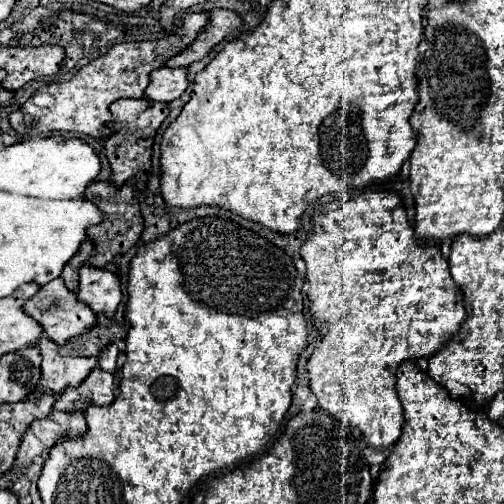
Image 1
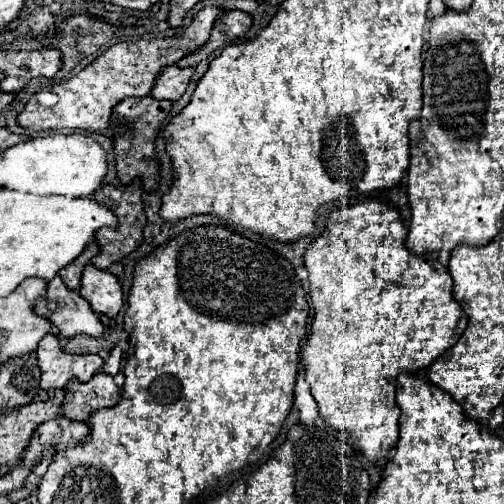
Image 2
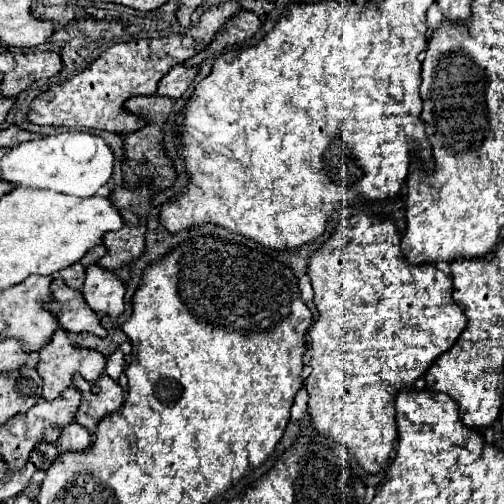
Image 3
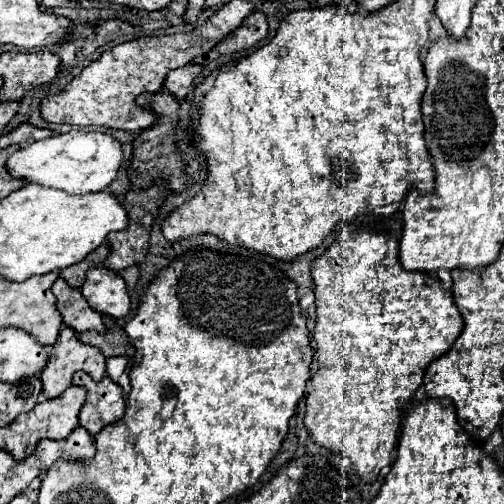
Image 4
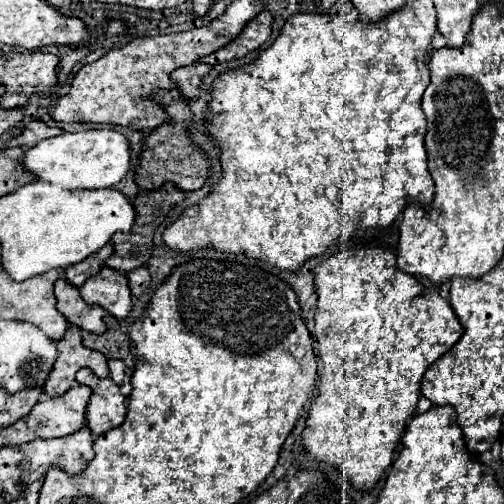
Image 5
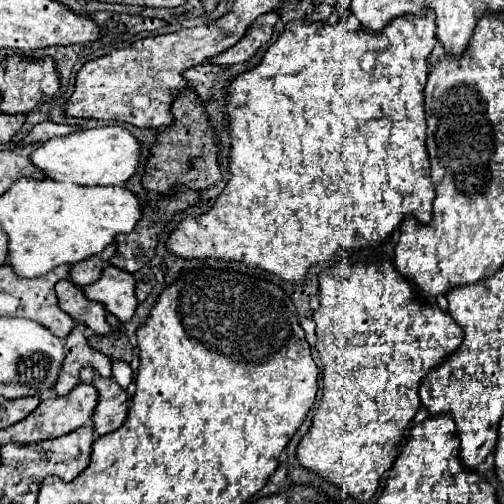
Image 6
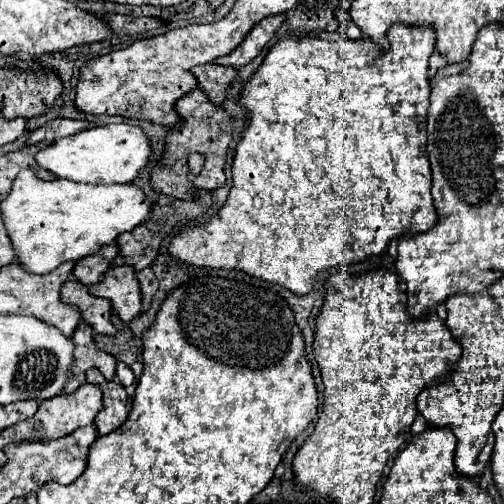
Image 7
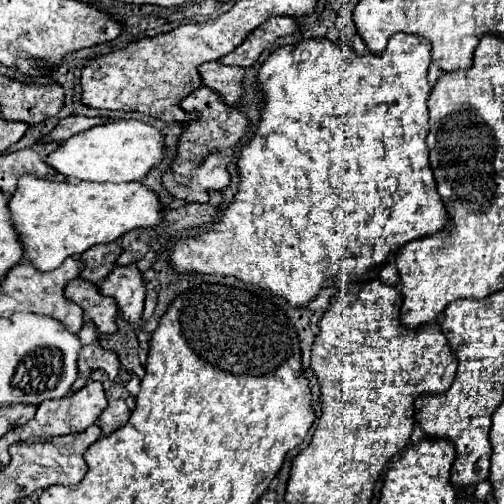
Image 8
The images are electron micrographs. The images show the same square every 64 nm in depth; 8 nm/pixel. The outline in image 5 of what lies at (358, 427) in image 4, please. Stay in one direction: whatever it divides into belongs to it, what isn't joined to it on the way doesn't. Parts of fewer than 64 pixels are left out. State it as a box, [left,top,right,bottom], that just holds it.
[302,244,462,490]

